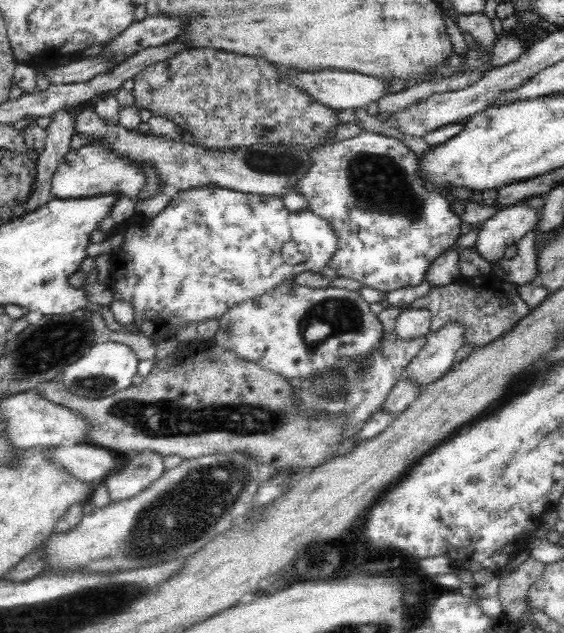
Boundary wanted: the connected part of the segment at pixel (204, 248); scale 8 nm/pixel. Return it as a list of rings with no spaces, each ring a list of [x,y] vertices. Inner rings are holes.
[[[207,185],[198,189],[190,189],[178,191],[169,204],[151,219],[142,217],[139,214],[129,220],[127,224],[122,224],[121,228],[116,228],[117,233],[123,234],[123,242],[117,250],[111,250],[110,263],[111,272],[109,282],[107,283],[112,292],[112,304],[114,301],[128,302],[133,308],[133,334],[151,338],[155,343],[160,341],[168,341],[174,337],[176,332],[181,331],[184,327],[205,320],[220,320],[222,315],[238,303],[245,302],[245,299],[254,299],[266,292],[273,291],[275,287],[281,284],[297,285],[295,276],[303,272],[311,272],[313,274],[322,274],[329,267],[330,260],[337,250],[337,235],[334,234],[333,227],[326,222],[325,219],[317,217],[314,213],[310,213],[306,208],[299,212],[290,212],[284,204],[284,200],[272,195],[244,194],[243,191],[228,190],[220,186]]]

